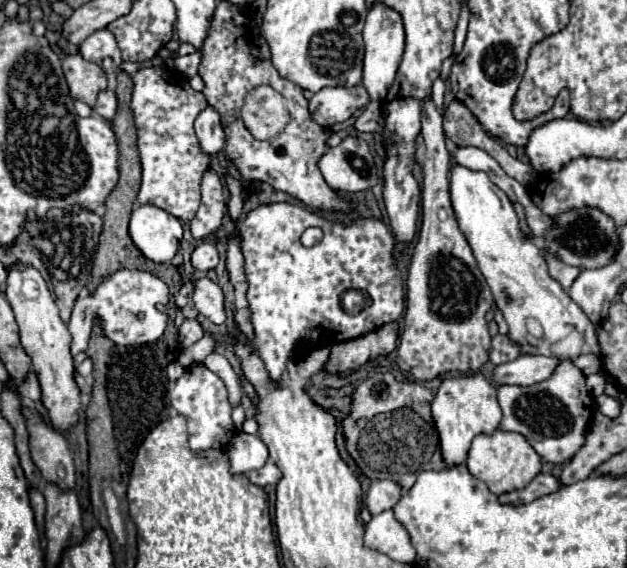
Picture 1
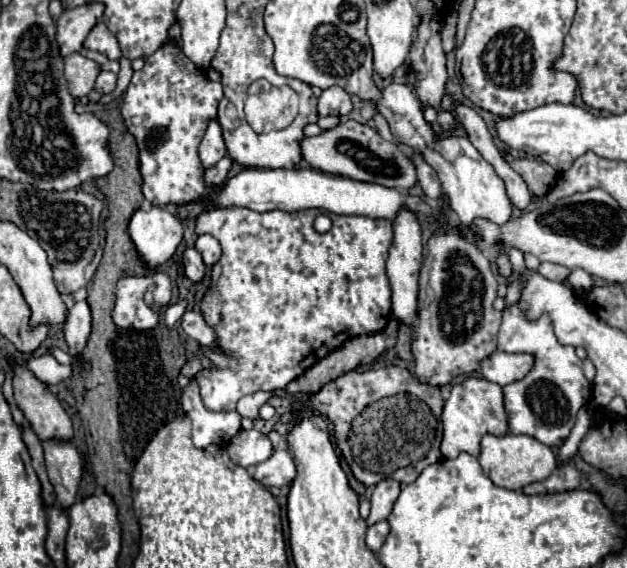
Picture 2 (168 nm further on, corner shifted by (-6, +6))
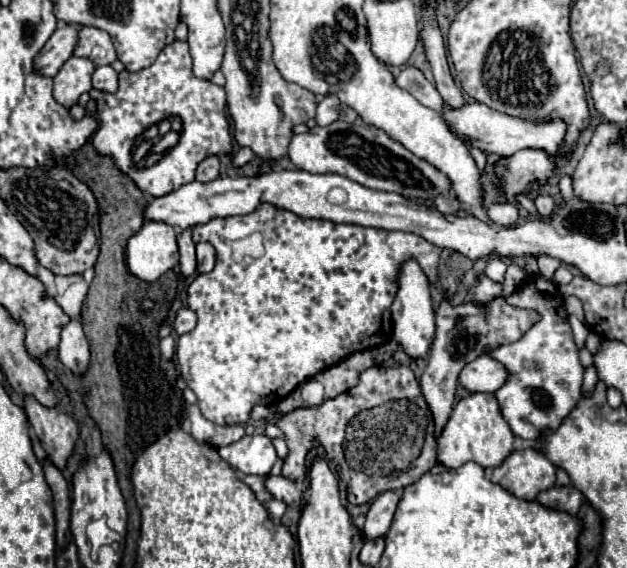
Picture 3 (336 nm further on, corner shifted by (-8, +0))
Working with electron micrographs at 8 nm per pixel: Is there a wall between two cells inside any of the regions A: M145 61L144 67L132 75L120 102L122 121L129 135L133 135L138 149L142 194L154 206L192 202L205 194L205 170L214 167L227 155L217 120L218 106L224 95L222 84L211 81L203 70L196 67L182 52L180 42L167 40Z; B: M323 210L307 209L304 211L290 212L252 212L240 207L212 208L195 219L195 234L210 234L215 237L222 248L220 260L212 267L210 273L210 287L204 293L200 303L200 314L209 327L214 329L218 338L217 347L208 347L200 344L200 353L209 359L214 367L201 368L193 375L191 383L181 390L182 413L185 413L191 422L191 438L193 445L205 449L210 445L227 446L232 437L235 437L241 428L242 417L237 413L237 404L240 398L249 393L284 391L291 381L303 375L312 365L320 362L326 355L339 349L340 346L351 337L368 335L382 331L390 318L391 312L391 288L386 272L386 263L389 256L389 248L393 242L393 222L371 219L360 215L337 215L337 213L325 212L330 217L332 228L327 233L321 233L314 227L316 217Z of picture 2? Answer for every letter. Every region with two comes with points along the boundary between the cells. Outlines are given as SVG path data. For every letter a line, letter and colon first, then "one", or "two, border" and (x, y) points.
A: two, border (216, 120), (213, 119), (207, 125), (198, 145), (199, 161), (205, 169)
B: two, border (192, 379), (198, 387), (199, 397), (210, 410), (223, 412), (236, 410)

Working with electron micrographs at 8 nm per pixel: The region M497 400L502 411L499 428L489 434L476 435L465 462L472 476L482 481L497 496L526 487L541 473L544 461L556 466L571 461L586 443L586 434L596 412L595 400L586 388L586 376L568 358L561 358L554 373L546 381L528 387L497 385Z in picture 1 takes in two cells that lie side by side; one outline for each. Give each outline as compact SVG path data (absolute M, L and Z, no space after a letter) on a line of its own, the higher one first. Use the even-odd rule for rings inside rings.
M561 358L546 381L528 387L497 385L497 400L502 411L499 429L520 433L534 447L541 461L556 466L571 461L584 446L596 412L595 400L586 388L586 376L568 358Z
M498 428L492 433L479 433L474 437L465 464L472 476L482 481L491 493L500 496L526 487L538 473L541 473L543 461L520 433Z

